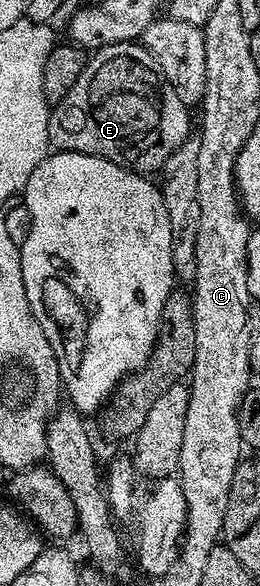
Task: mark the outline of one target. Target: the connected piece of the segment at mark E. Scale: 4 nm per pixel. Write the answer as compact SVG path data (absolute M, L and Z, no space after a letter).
M140 41L95 48L82 73L78 73L74 89L70 89L70 93L51 108L48 116L49 144L56 151L97 155L137 173L159 172L166 157L170 157L170 153L190 137L191 131L188 130L191 127L193 130L194 119L188 116L189 108L178 97L171 81L164 78L151 62L143 63L143 59L148 58L148 48Z

